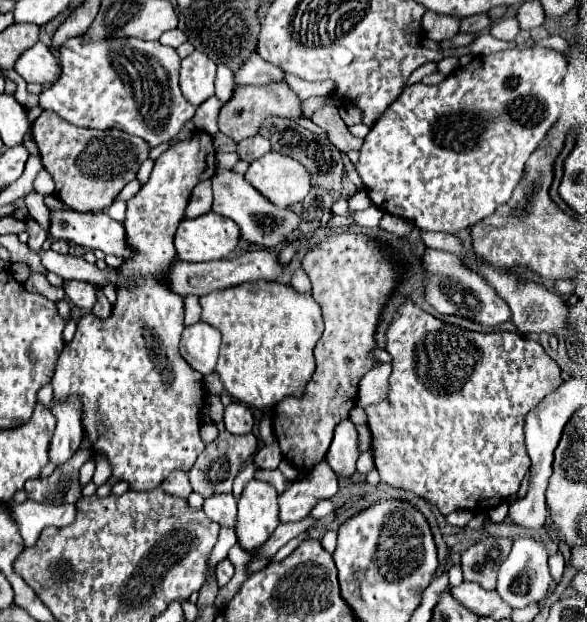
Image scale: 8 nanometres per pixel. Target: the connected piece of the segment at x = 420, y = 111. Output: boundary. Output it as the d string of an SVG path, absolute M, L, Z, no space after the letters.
M520 47L476 55L466 67L456 69L434 87L416 83L404 89L366 135L356 163L372 203L384 213L412 221L420 231L456 233L492 215L498 205L510 199L530 153L556 123L562 109L560 83L566 67L566 59L554 49Z

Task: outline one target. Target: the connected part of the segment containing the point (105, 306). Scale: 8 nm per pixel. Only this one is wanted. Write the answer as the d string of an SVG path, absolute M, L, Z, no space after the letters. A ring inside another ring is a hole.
M98 287L98 291L100 291L100 295L98 295L98 303L94 305L92 313L94 313L98 319L108 319L110 313L112 313L112 307L110 307L110 303L108 303L108 299L104 297L104 293L102 293L100 287Z

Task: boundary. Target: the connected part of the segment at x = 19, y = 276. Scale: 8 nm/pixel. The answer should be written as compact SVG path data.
M14 263L12 267L10 267L10 273L12 273L12 277L16 277L16 281L20 281L20 283L24 283L28 277L30 277L30 267L26 265L26 263Z

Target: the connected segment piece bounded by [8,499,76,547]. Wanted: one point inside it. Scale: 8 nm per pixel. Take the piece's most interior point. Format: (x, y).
(31, 517)

